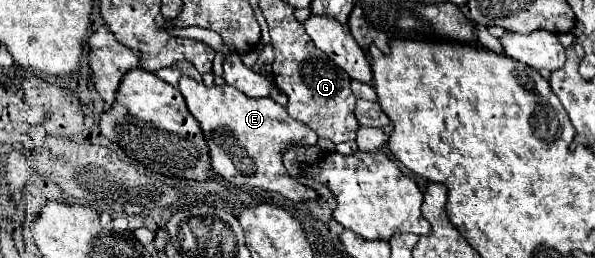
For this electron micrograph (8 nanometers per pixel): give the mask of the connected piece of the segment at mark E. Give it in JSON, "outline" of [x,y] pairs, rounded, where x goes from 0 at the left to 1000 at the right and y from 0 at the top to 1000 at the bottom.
{"outline":[[[304,295],[297,341],[304,349],[321,450],[341,504],[351,566],[355,659],[368,690],[378,690],[388,713],[422,721],[422,736],[439,729],[445,744],[466,752],[472,752],[476,736],[499,736],[499,767],[481,767],[492,783],[534,767],[529,736],[492,698],[472,628],[472,597],[482,574],[503,558],[513,527],[516,558],[533,558],[533,519],[523,512],[523,496],[516,496],[513,481],[489,465],[476,411],[462,403],[455,380],[418,380],[385,326],[348,341],[345,326],[328,318],[318,295]]]}

